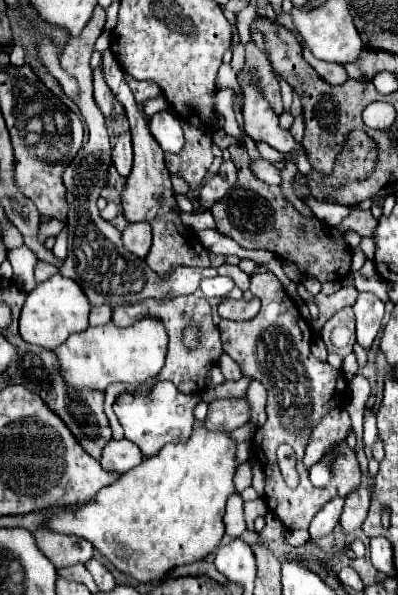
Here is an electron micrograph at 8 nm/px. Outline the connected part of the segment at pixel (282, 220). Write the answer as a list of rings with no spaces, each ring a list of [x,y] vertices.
[[[230,146],[228,150],[232,156],[232,162],[238,168],[238,182],[222,200],[218,200],[210,208],[216,218],[218,232],[236,240],[242,248],[268,250],[280,256],[282,260],[290,260],[298,266],[298,270],[304,276],[314,276],[320,282],[328,282],[328,280],[340,282],[342,278],[346,278],[352,270],[350,268],[352,252],[344,240],[344,232],[350,230],[360,236],[372,236],[376,228],[376,218],[372,216],[372,212],[350,206],[350,214],[338,226],[332,226],[332,234],[330,234],[328,228],[316,216],[302,216],[286,200],[280,186],[270,186],[252,172],[246,148]]]

